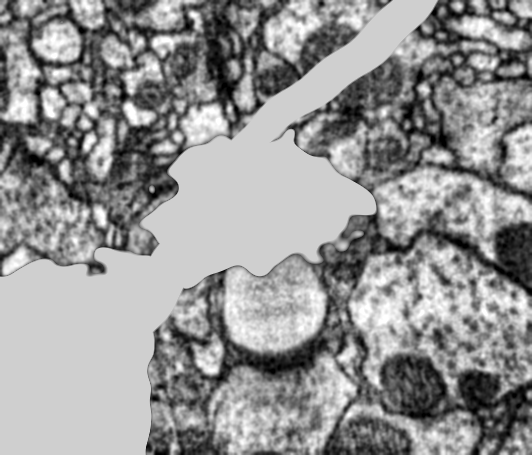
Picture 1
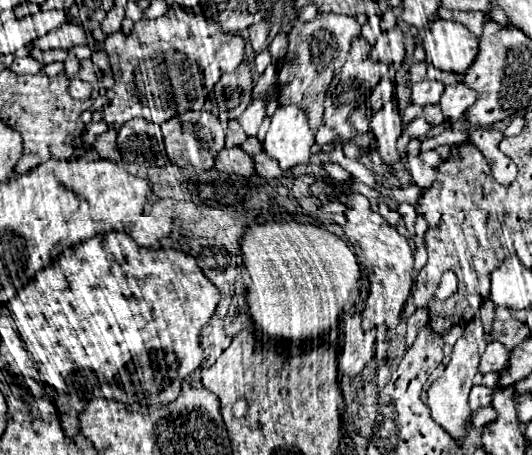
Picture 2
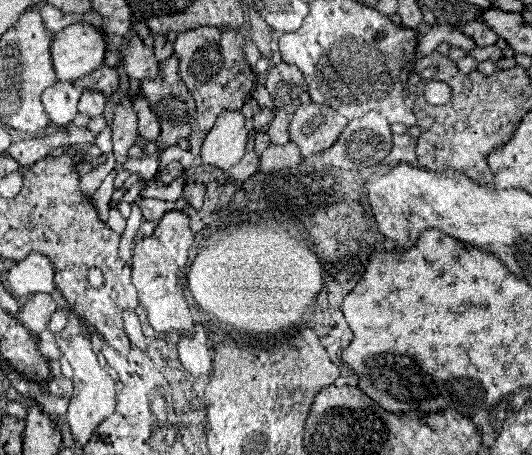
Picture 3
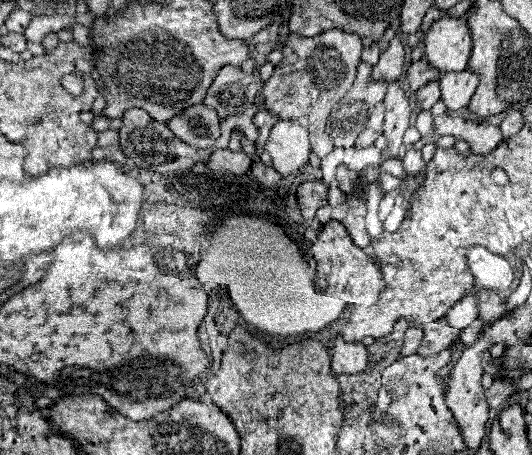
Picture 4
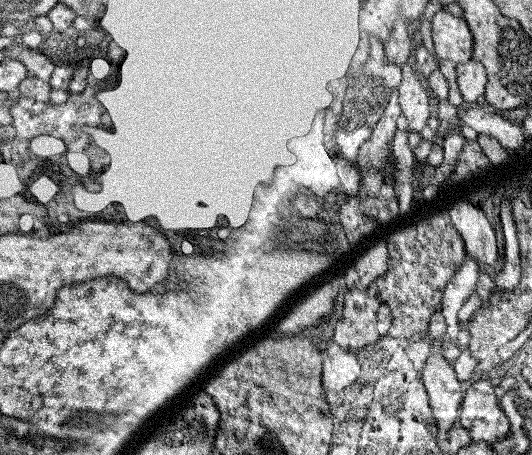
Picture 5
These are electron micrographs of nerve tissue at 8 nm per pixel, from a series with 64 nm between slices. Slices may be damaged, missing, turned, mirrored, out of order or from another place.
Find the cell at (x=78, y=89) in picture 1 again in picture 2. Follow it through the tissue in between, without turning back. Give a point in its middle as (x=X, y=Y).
(x=428, y=93)

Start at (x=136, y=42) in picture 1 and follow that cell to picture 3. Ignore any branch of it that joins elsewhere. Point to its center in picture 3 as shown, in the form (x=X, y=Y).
(x=162, y=50)

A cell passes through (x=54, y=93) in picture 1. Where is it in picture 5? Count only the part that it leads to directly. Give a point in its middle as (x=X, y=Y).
(x=471, y=79)

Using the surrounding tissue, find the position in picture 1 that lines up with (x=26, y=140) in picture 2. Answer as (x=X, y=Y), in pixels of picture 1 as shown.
(x=494, y=150)

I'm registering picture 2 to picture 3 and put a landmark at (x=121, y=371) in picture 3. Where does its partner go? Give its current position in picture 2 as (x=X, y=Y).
(x=424, y=378)

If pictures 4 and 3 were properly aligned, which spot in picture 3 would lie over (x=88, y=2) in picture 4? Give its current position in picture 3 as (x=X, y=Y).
(x=419, y=13)

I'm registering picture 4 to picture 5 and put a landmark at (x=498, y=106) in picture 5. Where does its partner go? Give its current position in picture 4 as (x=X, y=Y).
(x=483, y=109)

